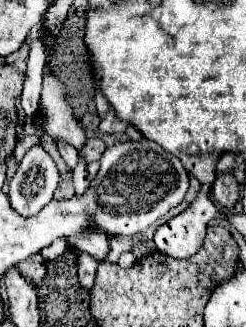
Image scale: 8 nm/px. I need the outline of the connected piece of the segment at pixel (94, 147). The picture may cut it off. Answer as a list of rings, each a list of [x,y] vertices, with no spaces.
[[[89,139],[87,143],[85,143],[85,147],[83,147],[83,151],[81,151],[81,157],[85,159],[85,163],[91,163],[91,161],[99,161],[99,157],[103,155],[103,151],[105,151],[105,141],[103,139]]]

